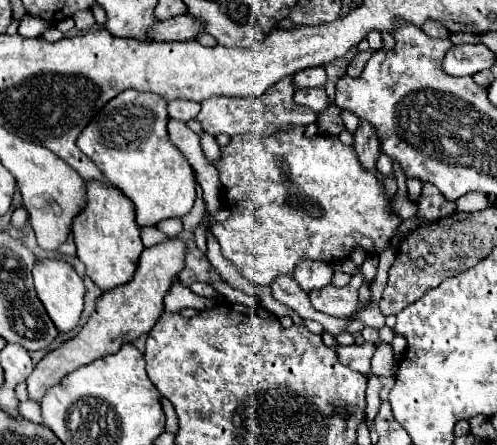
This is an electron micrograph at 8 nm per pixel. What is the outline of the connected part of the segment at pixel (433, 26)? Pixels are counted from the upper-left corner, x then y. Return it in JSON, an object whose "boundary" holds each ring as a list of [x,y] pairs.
{"boundary":[[[426,20],[424,22],[424,32],[432,38],[448,38],[450,36],[448,28],[442,28],[442,22],[438,22],[438,20]]]}

